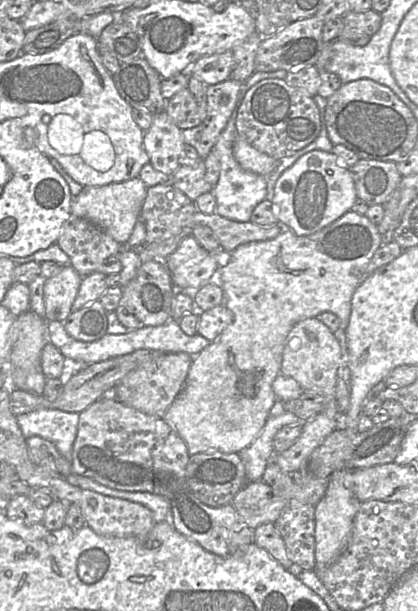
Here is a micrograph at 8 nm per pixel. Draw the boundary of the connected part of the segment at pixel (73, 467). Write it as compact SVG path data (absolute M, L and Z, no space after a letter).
M104 396L79 413L77 436L70 461L59 453L52 442L39 436L27 438L26 445L31 461L52 477L66 480L70 474L77 474L114 490L163 496L170 504L172 526L176 531L212 554L229 557L253 543L253 530L240 518L231 503L212 508L201 503L191 493L186 477L190 458L187 446L162 417L150 416L120 403L113 396Z

